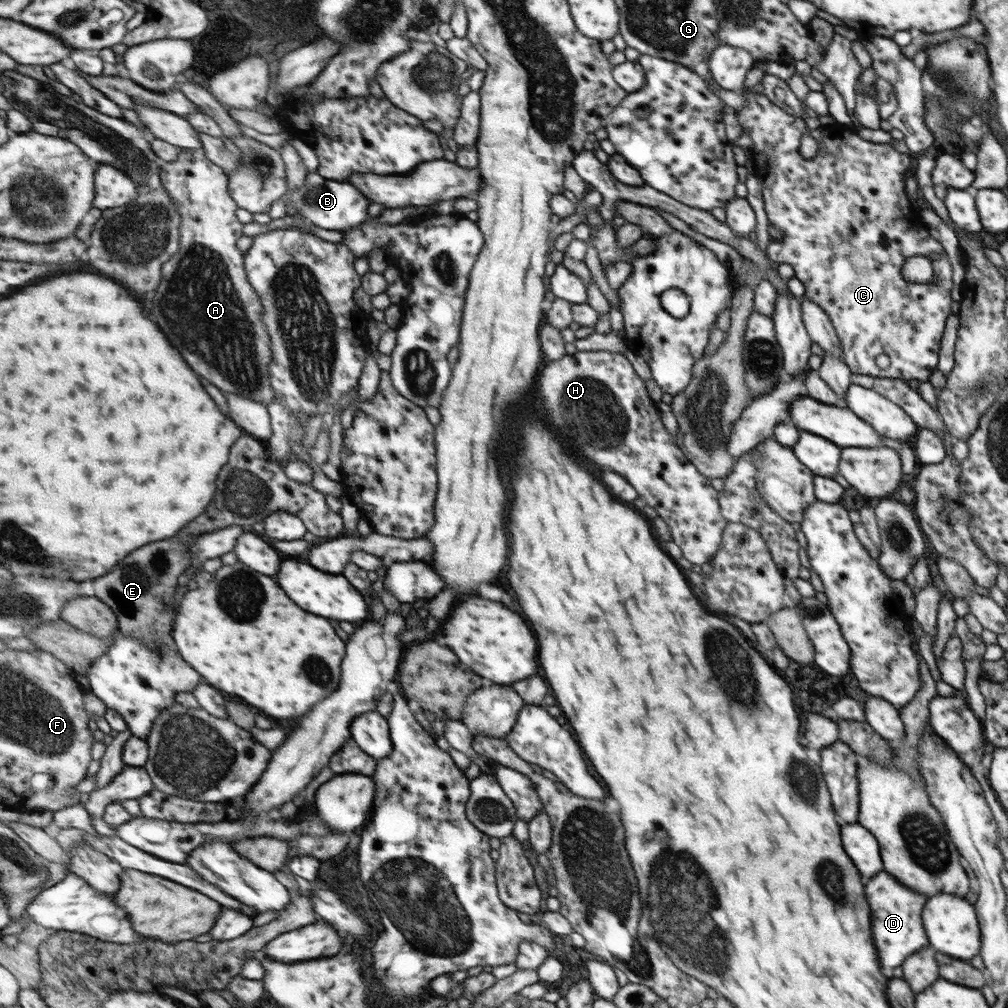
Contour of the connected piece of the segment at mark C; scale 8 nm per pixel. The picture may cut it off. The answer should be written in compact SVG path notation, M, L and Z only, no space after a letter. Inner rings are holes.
M758 89L751 91L742 91L745 104L741 110L733 111L736 120L741 128L744 128L744 132L751 139L750 159L752 162L752 174L761 181L761 195L764 202L764 211L768 224L780 230L781 237L779 239L770 239L767 246L765 246L766 256L777 264L789 264L793 269L793 278L797 278L803 285L803 297L812 299L817 303L817 306L821 307L821 310L825 311L828 315L829 322L833 326L833 330L836 331L838 339L840 340L840 349L842 350L842 360L849 367L849 370L853 374L862 374L865 376L872 376L875 378L895 378L902 381L918 380L919 382L925 382L933 370L933 366L937 364L937 350L939 350L939 338L943 334L943 326L945 326L945 318L951 314L949 312L949 288L951 288L951 270L949 270L949 259L945 254L943 247L935 240L928 231L928 228L921 228L919 226L919 216L917 212L913 210L913 206L907 202L905 198L905 192L903 192L903 174L909 166L909 158L905 156L905 153L899 154L895 152L889 143L875 144L861 140L858 136L855 136L853 130L849 128L839 128L839 134L835 132L825 132L825 129L821 126L815 129L807 129L801 117L793 117L781 109L779 109L775 103L773 103L767 96L759 92ZM807 132L817 145L815 156L810 159L803 159L799 155L799 138L803 136L803 133ZM907 257L925 257L930 259L932 266L932 278L924 284L914 284L911 282L905 282L901 276L901 267ZM877 356L887 356L889 365L886 368L879 368L875 364L875 358Z

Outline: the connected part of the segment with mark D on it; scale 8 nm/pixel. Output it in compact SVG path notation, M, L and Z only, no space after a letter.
M884 869L864 883L864 893L871 910L872 941L878 952L879 964L883 968L889 971L900 966L910 954L928 946L928 937L922 922L922 909L927 901L925 895L897 882Z

